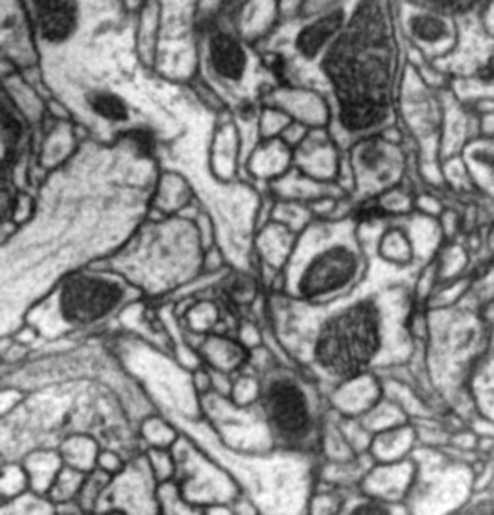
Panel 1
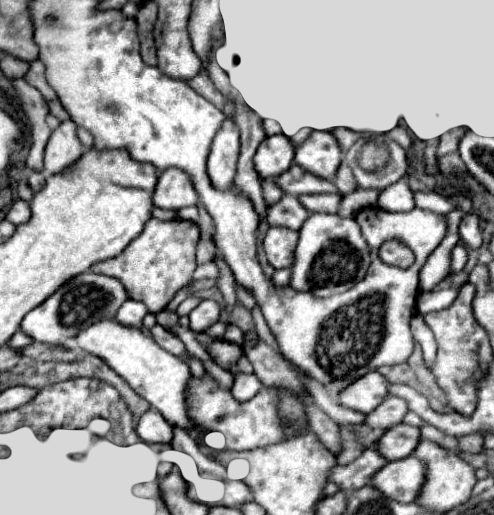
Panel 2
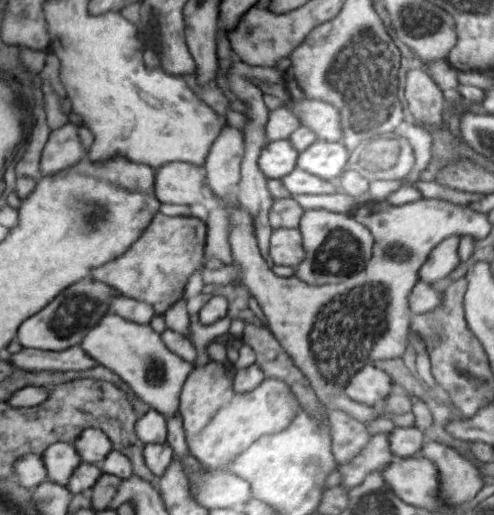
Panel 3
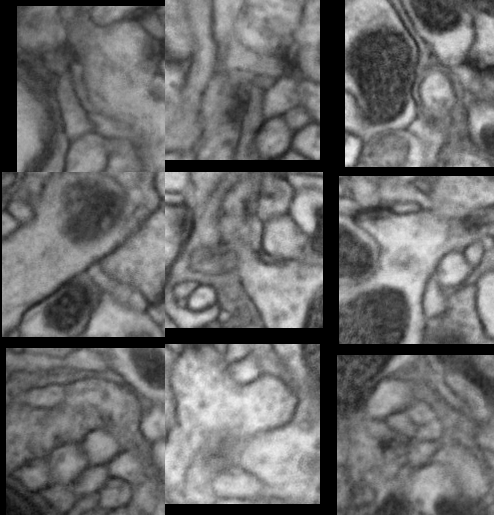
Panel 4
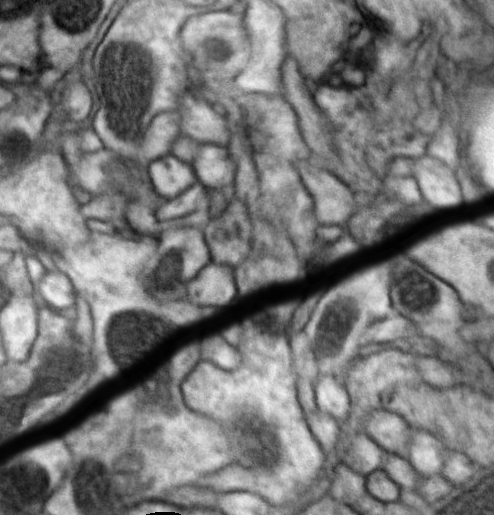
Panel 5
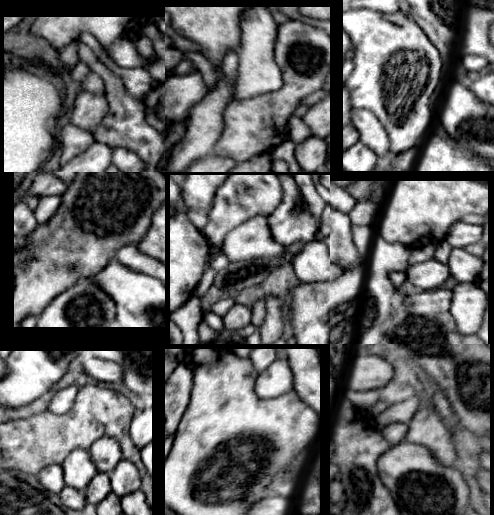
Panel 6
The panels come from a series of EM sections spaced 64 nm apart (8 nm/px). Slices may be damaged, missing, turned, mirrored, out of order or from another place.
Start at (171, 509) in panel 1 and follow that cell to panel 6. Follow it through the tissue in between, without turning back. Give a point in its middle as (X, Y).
(224, 448)

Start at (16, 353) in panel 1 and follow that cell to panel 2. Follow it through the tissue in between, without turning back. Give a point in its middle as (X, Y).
(5, 359)

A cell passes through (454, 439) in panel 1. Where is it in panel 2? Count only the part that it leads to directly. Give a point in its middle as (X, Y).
(468, 443)

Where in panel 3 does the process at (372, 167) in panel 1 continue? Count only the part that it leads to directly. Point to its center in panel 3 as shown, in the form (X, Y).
(405, 164)

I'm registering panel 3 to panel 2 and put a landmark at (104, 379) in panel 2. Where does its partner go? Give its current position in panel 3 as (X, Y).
(107, 382)

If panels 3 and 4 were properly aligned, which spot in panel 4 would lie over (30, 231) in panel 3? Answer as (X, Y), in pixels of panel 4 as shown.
(41, 221)

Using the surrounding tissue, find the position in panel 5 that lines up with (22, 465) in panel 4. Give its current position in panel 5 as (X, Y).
(478, 462)

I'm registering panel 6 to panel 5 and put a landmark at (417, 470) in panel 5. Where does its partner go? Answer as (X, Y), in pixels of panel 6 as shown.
(81, 487)

